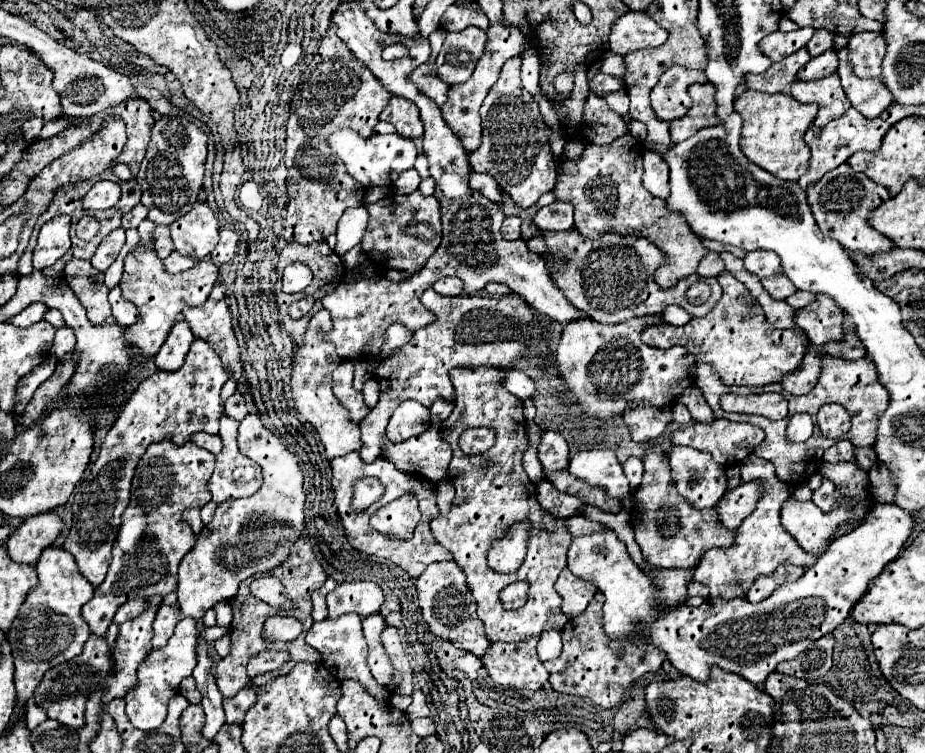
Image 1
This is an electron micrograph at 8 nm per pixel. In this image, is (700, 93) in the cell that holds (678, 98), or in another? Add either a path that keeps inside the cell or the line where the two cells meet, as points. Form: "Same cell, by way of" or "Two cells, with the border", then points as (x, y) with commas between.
Two cells, with the border (670, 123), (685, 116), (689, 108), (691, 108), (692, 100), (688, 93), (691, 84), (708, 83)

